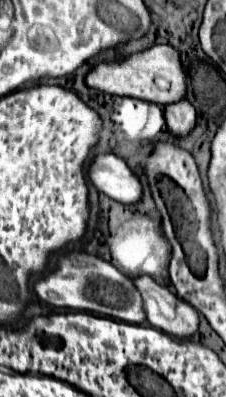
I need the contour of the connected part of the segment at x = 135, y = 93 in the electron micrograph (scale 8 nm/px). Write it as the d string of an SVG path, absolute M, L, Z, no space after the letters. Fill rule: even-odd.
M153 46L139 54L129 56L123 62L101 62L87 74L87 86L99 88L107 94L141 98L155 104L175 104L187 96L187 74L183 70L179 52L171 46Z

